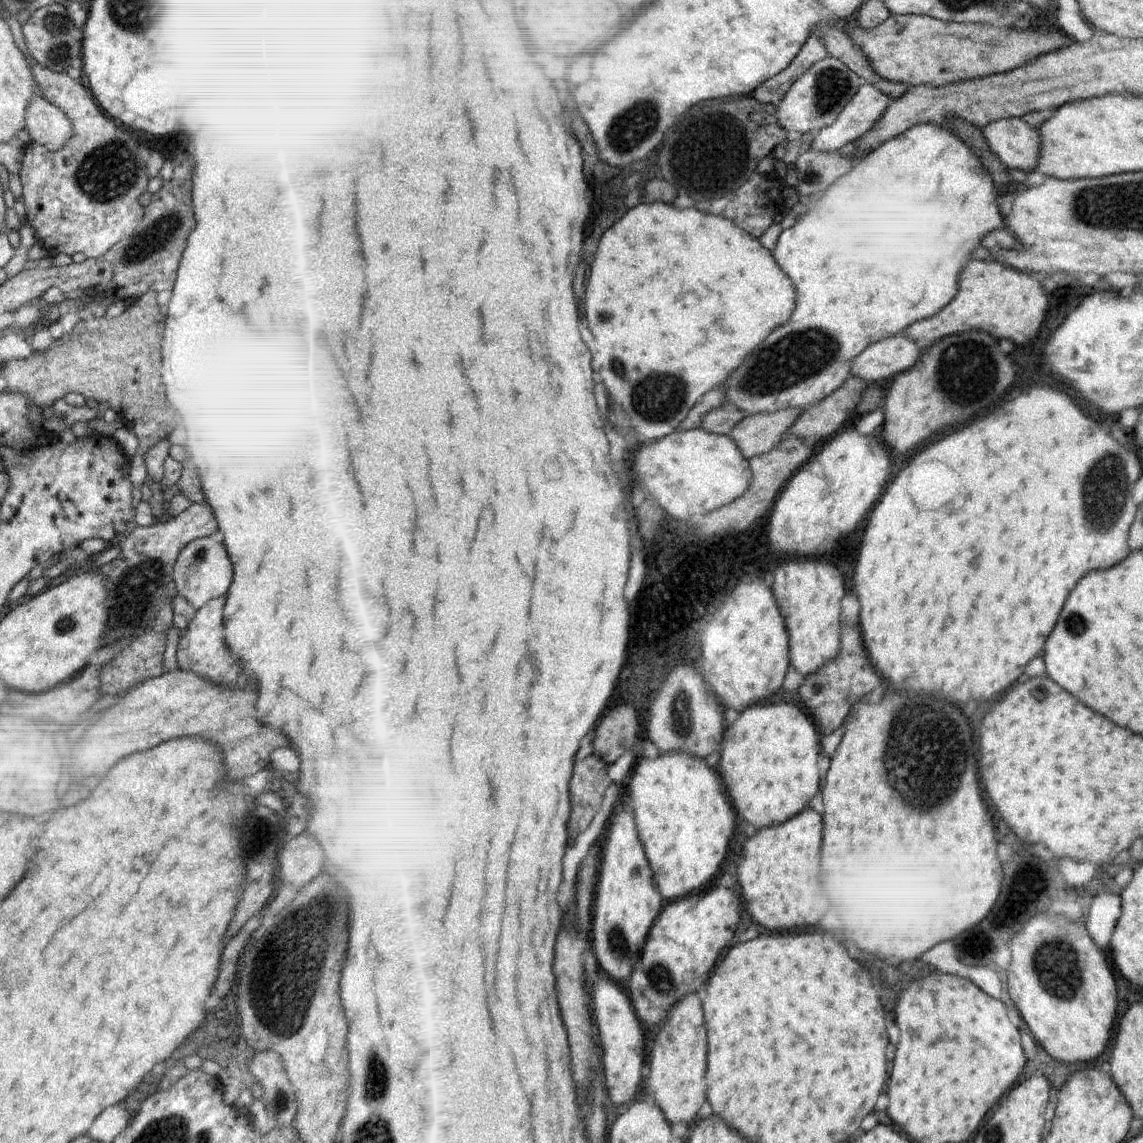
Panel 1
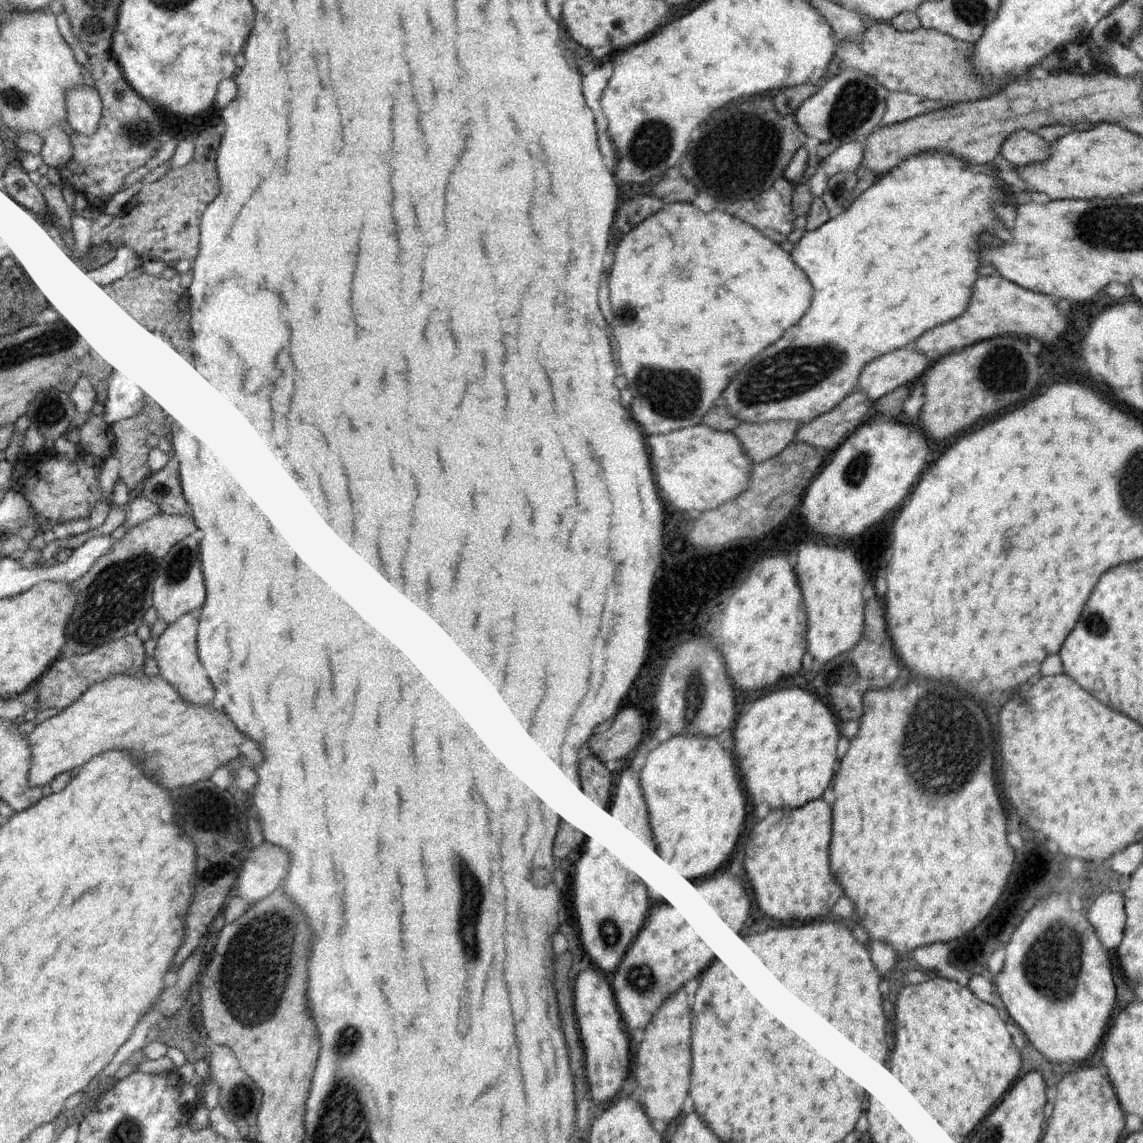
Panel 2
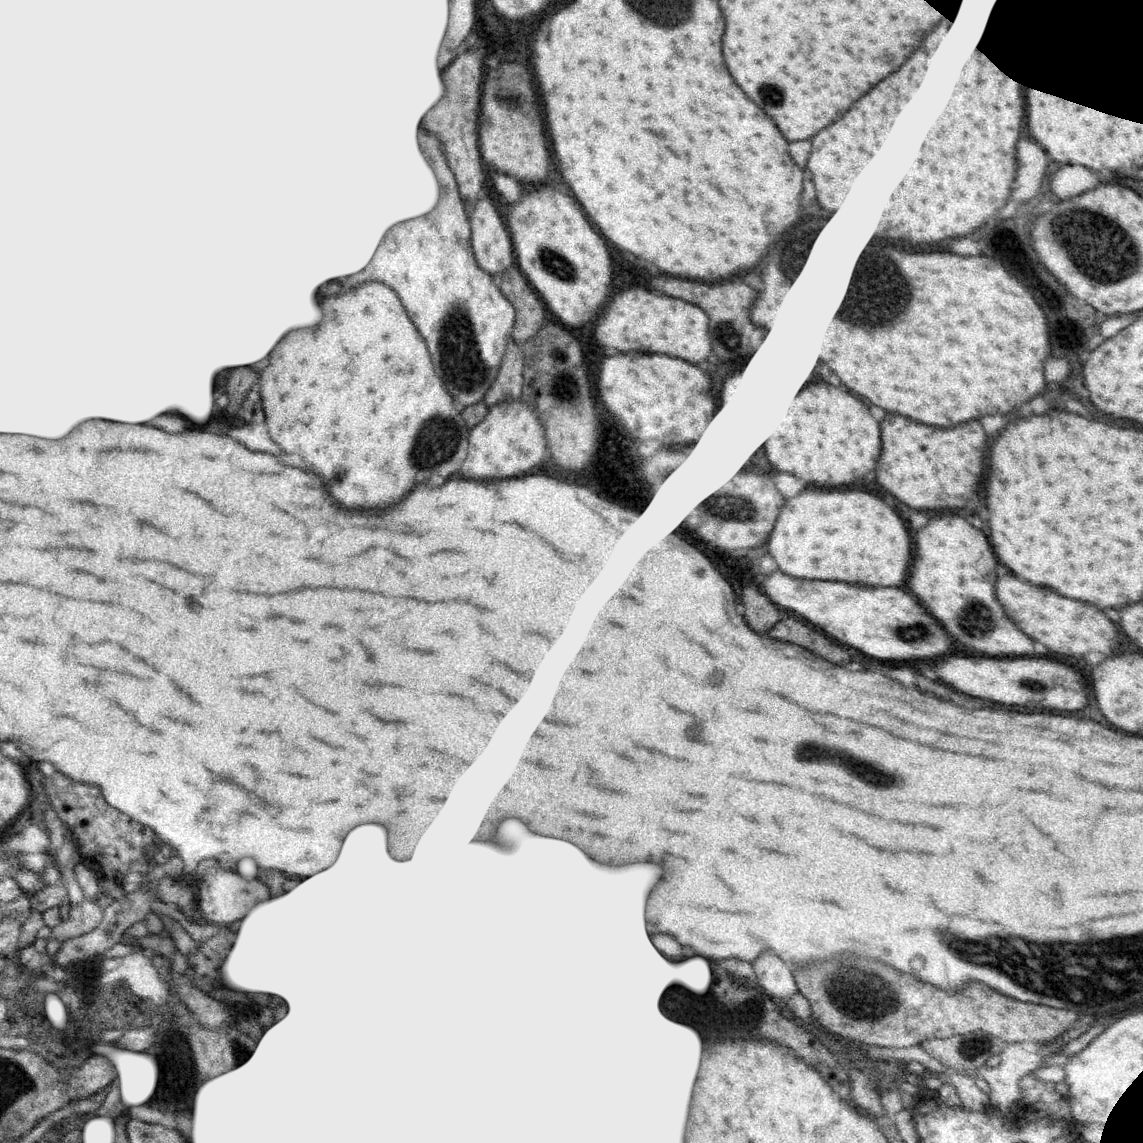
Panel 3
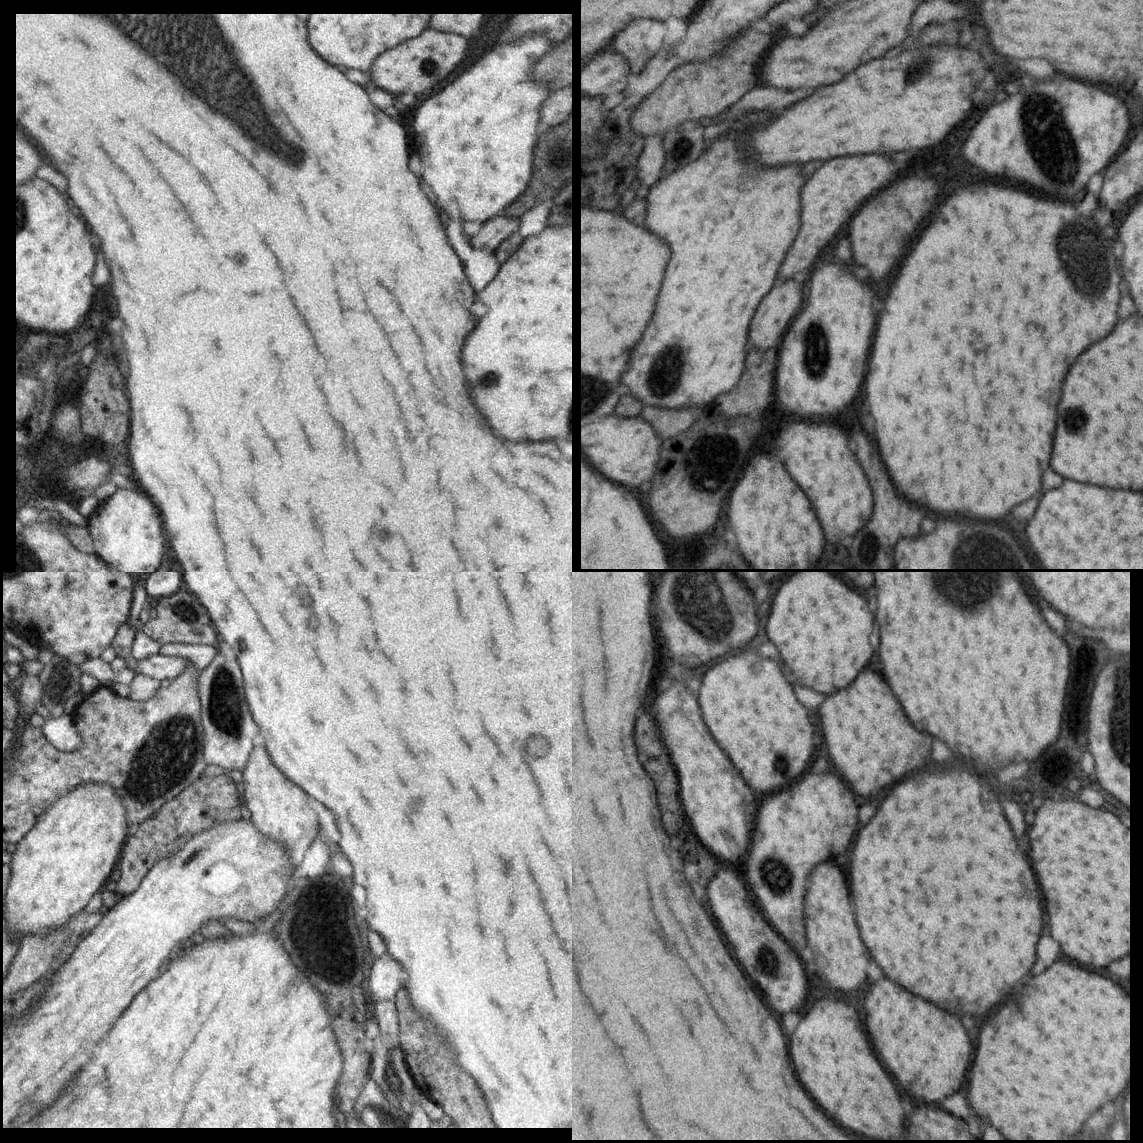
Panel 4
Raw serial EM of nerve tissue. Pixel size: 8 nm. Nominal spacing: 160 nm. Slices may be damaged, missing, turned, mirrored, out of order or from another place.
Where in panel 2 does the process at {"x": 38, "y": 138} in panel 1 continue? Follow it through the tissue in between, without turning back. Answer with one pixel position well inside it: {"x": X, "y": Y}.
{"x": 84, "y": 108}

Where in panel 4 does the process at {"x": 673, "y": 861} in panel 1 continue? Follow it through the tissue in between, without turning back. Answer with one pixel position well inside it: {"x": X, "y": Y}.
{"x": 747, "y": 703}

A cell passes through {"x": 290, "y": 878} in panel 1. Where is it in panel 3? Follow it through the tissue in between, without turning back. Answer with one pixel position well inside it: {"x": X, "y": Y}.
{"x": 776, "y": 974}

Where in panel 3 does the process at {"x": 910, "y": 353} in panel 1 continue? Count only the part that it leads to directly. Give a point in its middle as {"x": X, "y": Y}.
{"x": 494, "y": 251}

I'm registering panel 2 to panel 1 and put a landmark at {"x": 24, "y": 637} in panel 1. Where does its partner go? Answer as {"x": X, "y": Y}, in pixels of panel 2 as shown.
{"x": 6, "y": 626}

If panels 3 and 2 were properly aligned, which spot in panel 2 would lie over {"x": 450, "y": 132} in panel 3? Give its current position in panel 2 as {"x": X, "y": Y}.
{"x": 962, "y": 314}

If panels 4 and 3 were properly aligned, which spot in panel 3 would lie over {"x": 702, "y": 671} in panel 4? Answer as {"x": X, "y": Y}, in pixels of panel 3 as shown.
{"x": 756, "y": 537}

